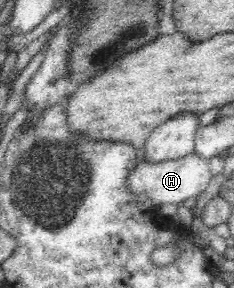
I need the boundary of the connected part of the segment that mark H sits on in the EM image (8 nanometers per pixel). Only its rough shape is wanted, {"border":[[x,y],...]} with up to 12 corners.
{"border":[[193,152],[159,163],[144,159],[125,186],[157,208],[198,197],[208,160]]}

